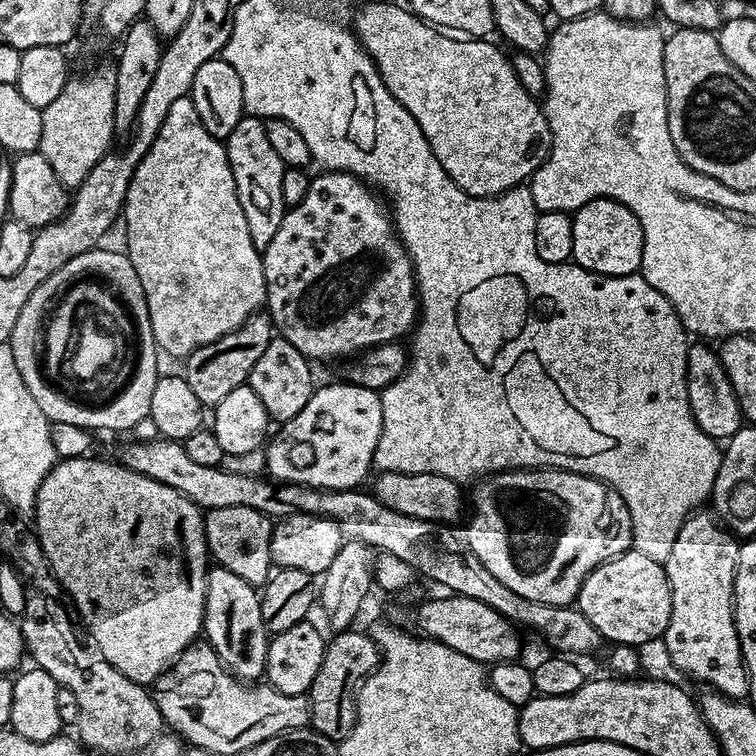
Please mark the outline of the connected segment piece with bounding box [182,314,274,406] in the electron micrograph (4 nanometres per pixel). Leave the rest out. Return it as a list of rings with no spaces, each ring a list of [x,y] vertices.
[[[257,314],[247,320],[238,330],[202,346],[191,352],[183,361],[182,375],[188,381],[190,390],[194,390],[198,402],[205,406],[214,406],[230,394],[230,390],[238,390],[248,382],[250,370],[254,370],[254,362],[266,351],[266,346],[274,339],[272,317]]]

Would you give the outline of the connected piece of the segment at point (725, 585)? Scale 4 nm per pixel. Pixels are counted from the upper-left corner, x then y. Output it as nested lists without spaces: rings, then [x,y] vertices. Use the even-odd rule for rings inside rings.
[[[697,510],[678,530],[664,573],[672,595],[670,622],[662,637],[668,660],[684,676],[701,680],[723,696],[748,695],[748,675],[744,669],[738,630],[734,626],[734,574],[741,541],[711,511]]]

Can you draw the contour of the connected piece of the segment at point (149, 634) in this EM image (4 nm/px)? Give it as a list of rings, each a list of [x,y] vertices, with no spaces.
[[[91,455],[70,458],[69,460],[57,459],[45,480],[38,486],[36,506],[34,511],[34,531],[36,539],[39,540],[42,550],[52,567],[52,573],[56,576],[56,581],[64,589],[73,609],[78,613],[87,635],[90,637],[96,649],[130,682],[145,686],[155,685],[157,678],[162,675],[171,664],[173,664],[182,653],[197,643],[204,627],[204,603],[206,602],[206,574],[210,567],[210,553],[208,543],[204,537],[204,518],[202,509],[190,498],[178,494],[170,486],[162,482],[154,482],[134,470],[124,467],[119,462],[111,464],[108,460],[92,460]]]

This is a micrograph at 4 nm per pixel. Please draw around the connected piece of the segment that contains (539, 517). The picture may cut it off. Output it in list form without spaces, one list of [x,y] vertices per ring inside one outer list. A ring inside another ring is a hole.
[[[529,468],[489,475],[476,486],[470,492],[468,529],[464,532],[467,551],[476,556],[494,578],[510,586],[514,594],[522,594],[522,598],[543,604],[571,605],[582,582],[596,567],[633,547],[630,510],[626,510],[626,502],[589,476],[563,472],[561,468]]]

